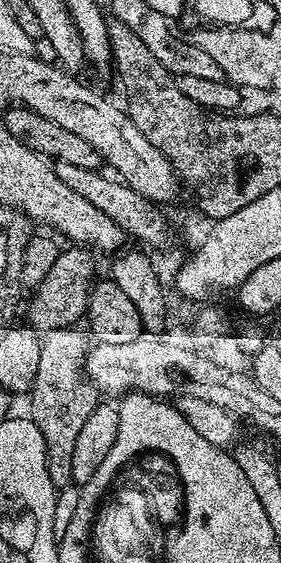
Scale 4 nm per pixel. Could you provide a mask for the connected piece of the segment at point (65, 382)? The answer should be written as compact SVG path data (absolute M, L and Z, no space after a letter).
M80 327L55 329L43 334L40 343L42 359L38 359L38 375L34 375L30 390L30 419L36 424L38 431L42 431L42 439L46 443L46 467L50 471L50 483L54 483L58 491L73 484L73 456L78 431L82 431L90 411L94 411L94 407L102 401L96 386L84 375L84 360L90 348L86 333L85 337Z

